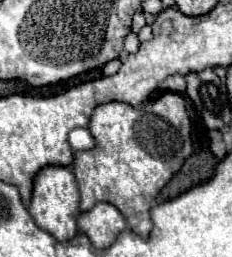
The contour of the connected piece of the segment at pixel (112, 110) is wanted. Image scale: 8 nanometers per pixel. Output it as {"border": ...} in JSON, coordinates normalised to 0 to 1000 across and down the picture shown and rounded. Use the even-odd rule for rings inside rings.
{"border":[[[716,354],[621,416],[621,479],[603,424],[543,401],[448,401],[405,424],[379,502],[414,541],[414,572],[388,588],[336,588],[310,634],[353,774],[345,813],[388,821],[431,782],[483,790],[517,813],[560,891],[629,930],[655,891],[647,805],[690,735],[828,603],[819,455],[802,440],[793,377]]]}

